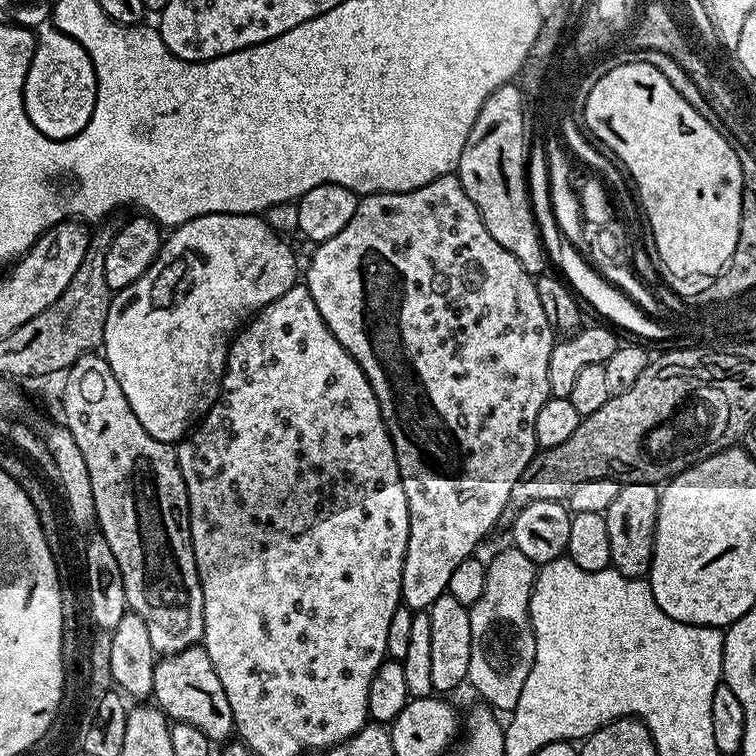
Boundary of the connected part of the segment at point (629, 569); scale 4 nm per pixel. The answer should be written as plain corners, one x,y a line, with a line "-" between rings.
621,483
614,502
604,512
606,534
610,538
611,567
626,578
643,580
652,565
652,539
656,533
660,488
654,484

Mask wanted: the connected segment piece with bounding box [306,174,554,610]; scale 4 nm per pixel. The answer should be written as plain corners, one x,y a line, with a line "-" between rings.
449,174
447,176
439,176
430,181
426,186
418,186
409,192
373,192
365,195
356,205
354,218
350,218
350,222
346,222
346,226
342,226
342,230
338,230
338,234
334,234
334,238
319,241
319,243
315,245
315,248
316,253
313,254
312,261
308,264
308,277
306,277
308,289
314,298
314,306
318,306
318,314
322,314
322,318
326,322
326,326
330,326
334,338
338,338
338,342
342,342
342,346
346,346
346,350
354,358
354,362
358,362
358,366
362,366
362,370
374,390
374,398
378,398
378,406
382,410
384,425
388,428
392,445
396,451
396,461
398,462
398,470
402,478
402,490
406,490
406,506
410,514
410,534
408,535
408,545
406,546
404,565
402,566
400,599
403,607
413,610
427,610
431,608
439,596
447,593
448,583
450,582
451,576
454,575
454,569
457,568
458,562
462,562
466,557
473,555
473,553
477,551
476,543
478,543
496,523
501,523
504,507
508,505
508,499
510,498
510,490
514,490
514,482
518,482
518,478
526,470
526,466
538,451
536,435
534,434
534,422
538,422
538,410
542,410
542,406
550,398
548,394
550,390
550,350
554,343
554,333
550,322
546,318
546,310
542,310
542,298
536,289
534,277
524,269
522,262
518,262
518,258
514,258
514,254
510,254
505,248
498,246
498,242
494,242
494,237
490,235
490,230
486,230
486,226
478,214
478,206
474,206
474,202
470,202
466,190
462,190
462,182
460,181
459,175

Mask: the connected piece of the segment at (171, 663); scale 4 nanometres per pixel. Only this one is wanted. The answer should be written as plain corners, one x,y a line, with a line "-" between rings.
202,646
157,659
152,696
169,721
190,722
190,726
198,726
198,730
202,730
202,734
214,742
227,741
233,735
230,701
226,699
226,690
222,690
222,682
218,682
218,674
214,674
210,654
206,654

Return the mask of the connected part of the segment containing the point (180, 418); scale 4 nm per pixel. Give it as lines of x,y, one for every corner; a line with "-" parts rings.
232,212
206,214
194,218
185,224
177,224
167,233
166,239
160,245
160,253
154,258
152,265
130,286
115,293
112,305
106,314
106,330
102,355
107,360
114,378
118,378
118,386
122,386
122,394
126,394
126,402
130,402
130,410
134,410
134,418
142,422
142,430
150,434
163,444
175,445
188,435
190,429
203,417
205,412
212,409
212,404
220,396
220,383
224,377
224,365
228,363
228,346
234,339
234,334
241,331
242,325
251,320
261,308
265,308
274,298
282,298
286,290
290,290
297,283
296,256
292,248
280,236
272,233
270,225
256,214
236,216

